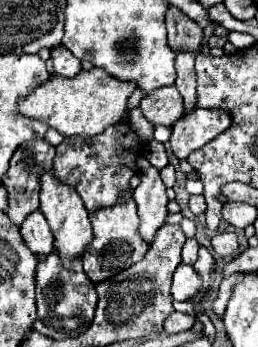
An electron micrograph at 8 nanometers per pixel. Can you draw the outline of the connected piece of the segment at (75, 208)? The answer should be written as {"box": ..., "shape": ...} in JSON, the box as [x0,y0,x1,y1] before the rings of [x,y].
{"box":[39,170,93,258],"shape":[[[47,170],[41,176],[41,206],[39,206],[39,210],[47,218],[51,232],[55,236],[55,248],[63,250],[63,258],[81,256],[85,252],[85,248],[91,244],[91,238],[93,238],[89,214],[83,206],[83,200],[79,198],[79,194],[75,194],[75,188],[59,182],[55,178],[53,170]]]}

